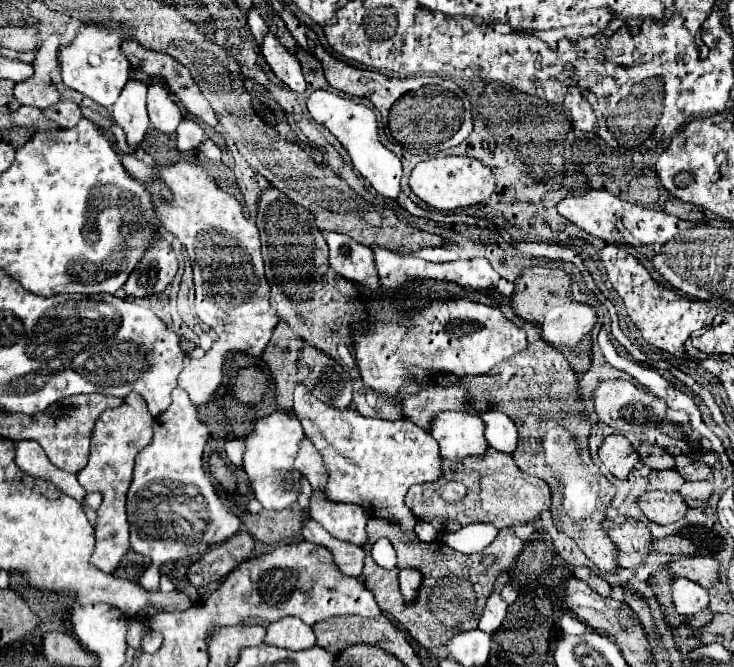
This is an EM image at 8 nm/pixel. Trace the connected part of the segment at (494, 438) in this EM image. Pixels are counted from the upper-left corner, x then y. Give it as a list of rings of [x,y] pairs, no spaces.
[[[482,412],[480,414],[482,422],[484,422],[484,438],[488,442],[488,446],[512,454],[516,450],[516,442],[518,442],[518,432],[514,422],[502,414],[502,412]]]

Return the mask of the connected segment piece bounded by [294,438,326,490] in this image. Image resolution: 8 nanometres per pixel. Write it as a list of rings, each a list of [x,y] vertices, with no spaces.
[[[306,438],[300,442],[300,450],[294,460],[294,468],[310,480],[314,490],[322,490],[322,486],[326,484],[326,470],[322,466],[322,458],[320,458],[318,450],[314,450],[314,444]]]

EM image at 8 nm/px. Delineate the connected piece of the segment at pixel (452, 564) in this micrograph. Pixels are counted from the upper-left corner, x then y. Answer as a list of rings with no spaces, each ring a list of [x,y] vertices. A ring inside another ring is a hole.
[[[370,518],[366,524],[366,534],[368,534],[368,540],[362,546],[362,550],[366,554],[364,568],[362,568],[366,588],[374,592],[378,606],[384,612],[392,614],[394,620],[398,620],[410,632],[410,636],[428,650],[438,648],[442,642],[446,642],[446,638],[450,638],[450,634],[478,628],[478,618],[494,588],[494,580],[500,576],[500,572],[504,572],[512,566],[512,562],[518,558],[518,554],[522,552],[522,546],[524,546],[524,542],[520,538],[516,538],[514,530],[506,528],[506,530],[500,530],[498,536],[494,538],[494,542],[490,546],[486,546],[482,552],[462,554],[440,540],[426,544],[426,542],[418,540],[416,534],[402,534],[402,530],[398,530],[398,526],[390,526],[390,522],[382,522],[382,518]],[[378,538],[388,538],[392,542],[392,546],[396,550],[396,558],[398,558],[394,570],[384,570],[372,560],[370,548]],[[484,556],[494,556],[494,562],[484,564],[482,562]],[[402,568],[420,568],[420,574],[422,574],[420,594],[418,594],[416,602],[412,602],[412,604],[406,604],[400,594],[398,572]]]

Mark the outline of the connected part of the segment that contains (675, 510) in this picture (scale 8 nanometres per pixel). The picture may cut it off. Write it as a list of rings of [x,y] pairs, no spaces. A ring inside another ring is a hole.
[[[660,490],[644,492],[638,498],[638,506],[650,522],[662,526],[680,520],[688,510],[688,506],[682,502],[682,496],[678,492],[660,492]]]

